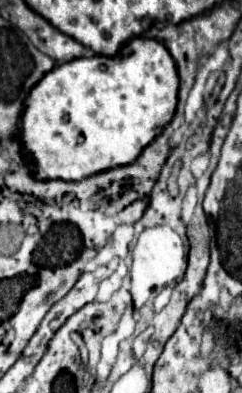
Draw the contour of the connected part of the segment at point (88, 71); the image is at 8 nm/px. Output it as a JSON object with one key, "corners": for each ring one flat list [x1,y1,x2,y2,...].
{"corners":[[148,37,132,39,126,47,122,47,122,51,116,57,92,55,92,57,78,57,78,59,72,59,68,63,56,65,52,71,48,71,42,77,42,83,38,83,38,87,34,87,34,91,30,91,30,95,26,99,24,127,22,127,22,147,26,147,26,153,36,161,36,177,38,179,80,181,80,179,90,177,94,173,100,173,100,171,120,167,120,165,128,165,128,163,136,161,136,157,142,153,142,149,148,147,162,133,162,129,172,121,174,111,176,111,176,103,178,103,178,85,180,85,178,83,178,69,176,69,176,63,174,63,172,55,166,51,166,47,160,41,148,39]]}

